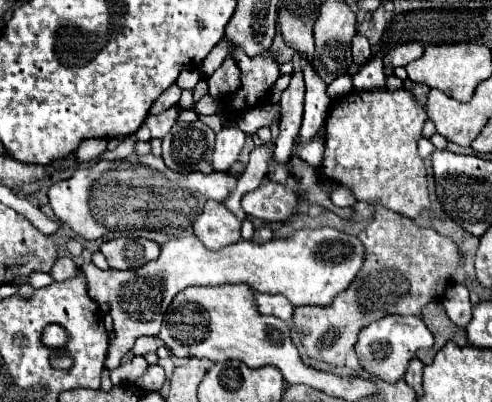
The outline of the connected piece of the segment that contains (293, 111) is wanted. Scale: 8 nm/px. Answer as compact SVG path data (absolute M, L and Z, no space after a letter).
M300 71L292 73L292 81L284 89L280 105L282 105L282 119L278 139L294 139L302 125L302 107L304 107L304 79Z

